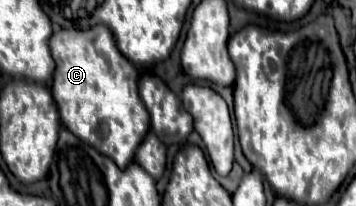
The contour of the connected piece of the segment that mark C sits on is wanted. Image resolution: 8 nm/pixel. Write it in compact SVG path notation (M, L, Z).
M94 26L94 30L56 30L50 36L50 54L56 62L54 78L52 78L52 96L58 104L62 124L74 132L80 140L94 146L98 152L112 158L120 168L126 168L136 154L138 144L150 130L150 114L138 96L138 76L140 70L118 54L114 46L114 36L106 26Z

